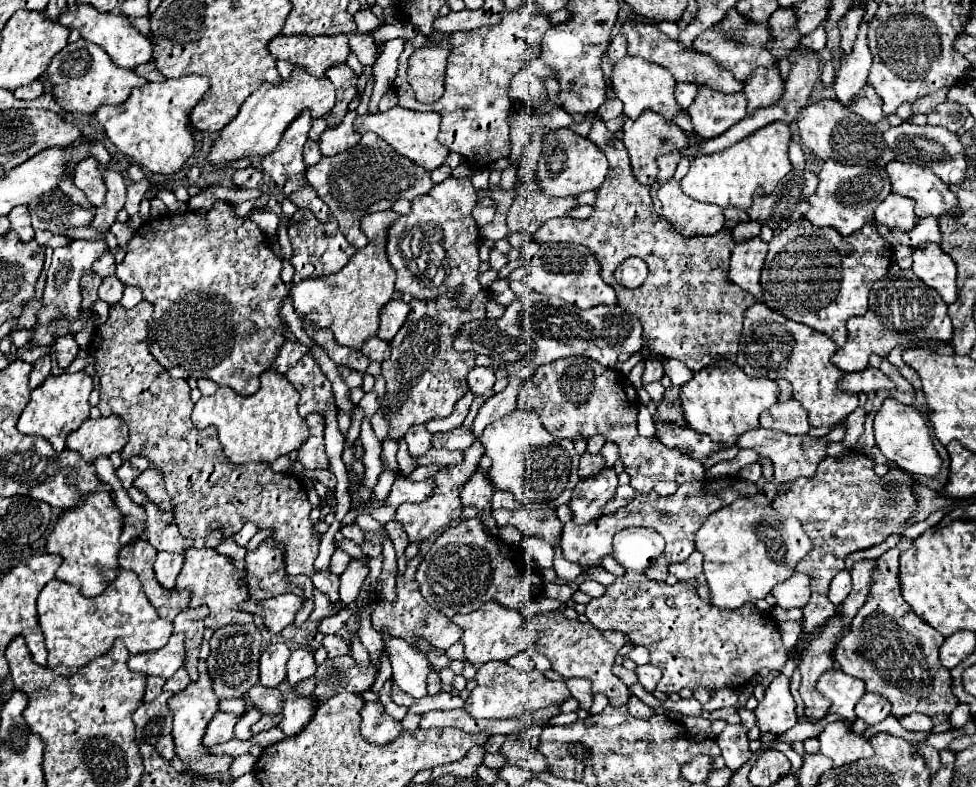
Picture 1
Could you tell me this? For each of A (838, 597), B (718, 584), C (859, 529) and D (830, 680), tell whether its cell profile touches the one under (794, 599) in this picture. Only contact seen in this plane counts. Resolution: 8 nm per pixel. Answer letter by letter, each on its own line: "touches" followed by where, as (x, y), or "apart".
A: apart
B: touches (783, 582)
C: touches (810, 585)
D: apart

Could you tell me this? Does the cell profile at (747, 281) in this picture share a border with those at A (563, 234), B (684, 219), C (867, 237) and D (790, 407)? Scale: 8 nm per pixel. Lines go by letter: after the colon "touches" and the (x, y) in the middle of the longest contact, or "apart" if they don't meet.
A: touches (735, 282)
B: apart
C: touches (760, 272)
D: apart

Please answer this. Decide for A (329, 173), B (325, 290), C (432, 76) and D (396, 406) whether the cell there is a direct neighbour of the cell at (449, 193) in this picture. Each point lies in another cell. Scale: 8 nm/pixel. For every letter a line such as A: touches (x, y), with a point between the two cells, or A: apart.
A: touches (424, 194)
B: touches (386, 255)
C: apart
D: touches (469, 302)

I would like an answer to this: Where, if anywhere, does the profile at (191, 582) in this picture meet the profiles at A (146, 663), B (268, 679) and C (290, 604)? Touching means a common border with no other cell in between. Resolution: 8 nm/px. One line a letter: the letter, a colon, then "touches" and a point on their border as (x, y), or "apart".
A: apart
B: apart
C: touches (243, 602)

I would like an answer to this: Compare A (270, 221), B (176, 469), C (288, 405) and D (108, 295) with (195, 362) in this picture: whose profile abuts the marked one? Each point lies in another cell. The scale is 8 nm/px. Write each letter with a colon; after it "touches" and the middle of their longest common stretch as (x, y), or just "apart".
A: touches (258, 225)
B: touches (150, 350)
C: touches (249, 394)
D: touches (120, 280)

